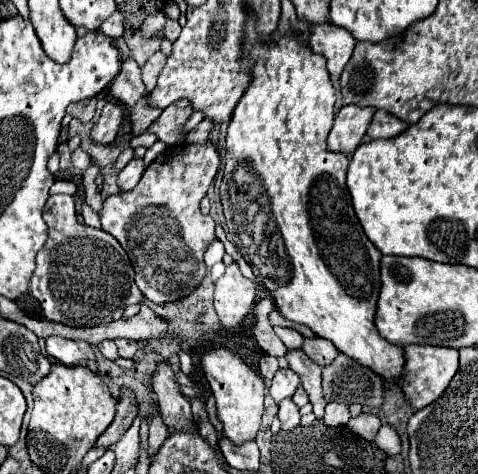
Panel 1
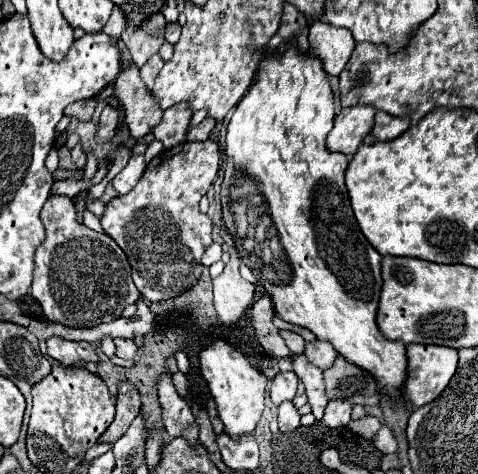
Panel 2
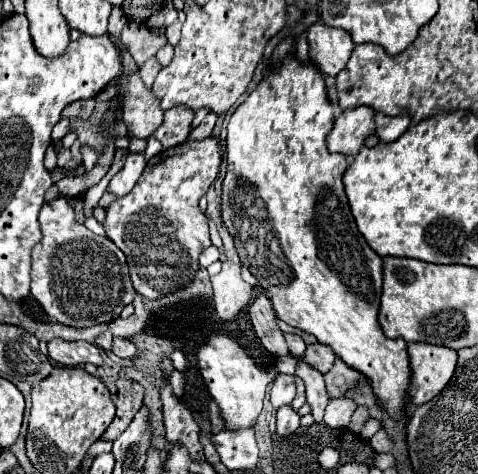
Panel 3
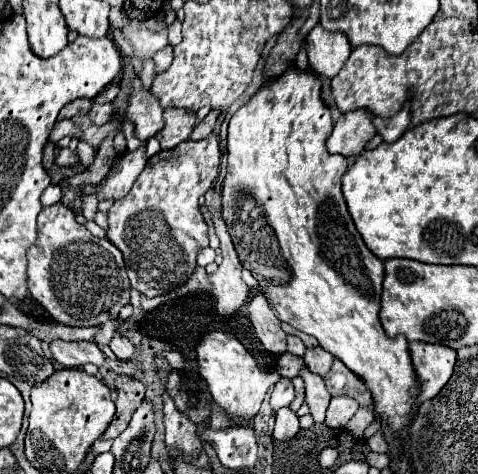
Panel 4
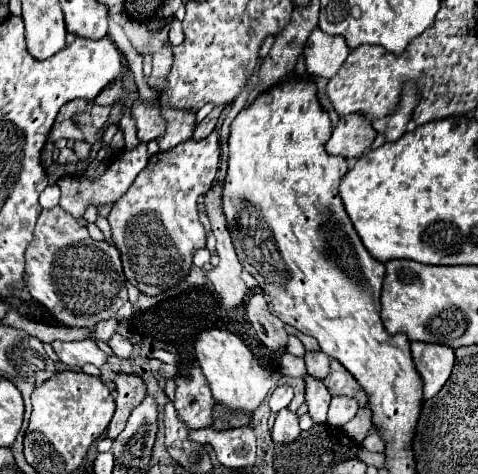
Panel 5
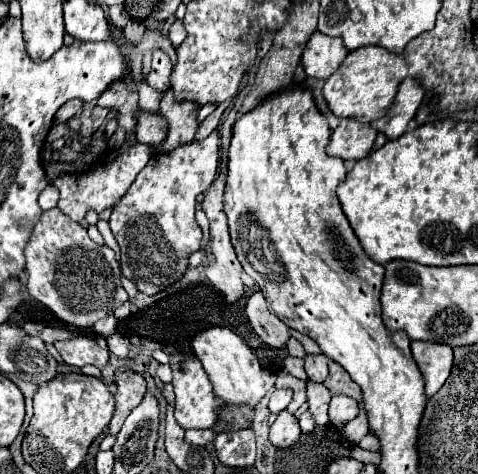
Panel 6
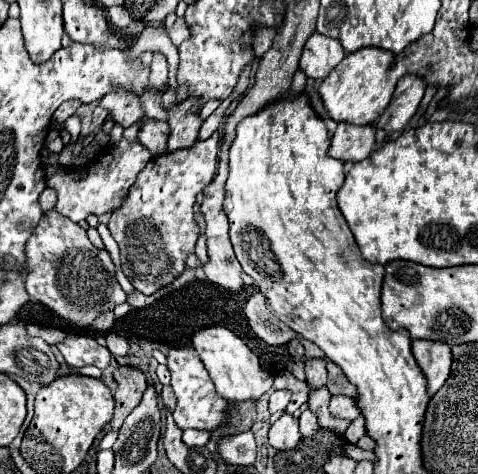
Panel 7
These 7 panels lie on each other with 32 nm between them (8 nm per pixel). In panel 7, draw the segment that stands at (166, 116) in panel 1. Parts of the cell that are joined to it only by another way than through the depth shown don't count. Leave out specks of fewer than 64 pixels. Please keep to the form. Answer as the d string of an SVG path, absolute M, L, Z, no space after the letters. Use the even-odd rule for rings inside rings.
M184 100L180 104L174 104L168 110L168 124L170 124L170 136L166 144L166 152L174 152L178 148L188 148L198 138L198 128L202 120L198 118L202 104L196 104L196 100Z

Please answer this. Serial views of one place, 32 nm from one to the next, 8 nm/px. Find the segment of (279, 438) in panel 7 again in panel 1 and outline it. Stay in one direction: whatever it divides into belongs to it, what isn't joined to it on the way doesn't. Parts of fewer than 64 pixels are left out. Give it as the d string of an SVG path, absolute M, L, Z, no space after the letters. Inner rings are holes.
M286 398L278 404L278 418L282 422L282 430L292 430L300 424L300 412L292 398Z

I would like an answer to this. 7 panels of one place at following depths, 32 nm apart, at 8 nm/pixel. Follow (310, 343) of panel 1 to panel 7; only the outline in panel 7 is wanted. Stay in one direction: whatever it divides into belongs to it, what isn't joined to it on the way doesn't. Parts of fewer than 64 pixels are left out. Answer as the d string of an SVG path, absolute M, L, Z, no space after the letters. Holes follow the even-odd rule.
M306 358L306 382L314 388L324 386L328 378L326 360L324 358Z

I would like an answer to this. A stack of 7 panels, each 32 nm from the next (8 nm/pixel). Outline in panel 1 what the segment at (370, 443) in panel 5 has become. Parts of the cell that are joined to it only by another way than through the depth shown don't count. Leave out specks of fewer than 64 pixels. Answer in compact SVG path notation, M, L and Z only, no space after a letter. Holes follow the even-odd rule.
M382 426L378 430L378 436L376 436L376 446L382 448L382 452L386 452L388 456L398 456L402 452L402 442L400 442L400 436L396 432L396 428L392 426Z

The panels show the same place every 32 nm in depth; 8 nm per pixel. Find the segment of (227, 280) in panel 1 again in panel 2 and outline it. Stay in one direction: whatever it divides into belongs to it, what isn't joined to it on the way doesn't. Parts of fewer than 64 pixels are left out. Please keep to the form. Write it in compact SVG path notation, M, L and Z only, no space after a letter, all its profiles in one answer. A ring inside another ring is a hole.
M230 252L230 262L224 272L214 278L214 308L224 326L236 324L254 302L254 284L244 280L238 270L238 254Z

